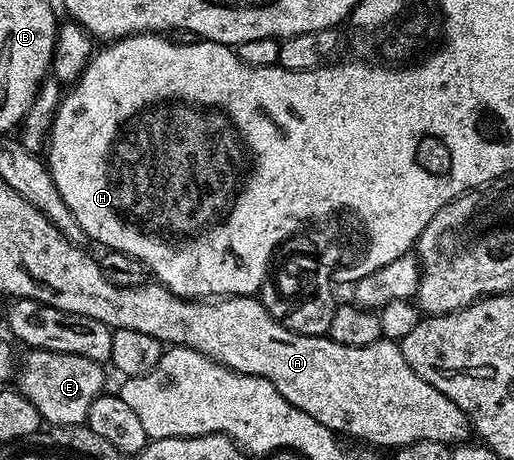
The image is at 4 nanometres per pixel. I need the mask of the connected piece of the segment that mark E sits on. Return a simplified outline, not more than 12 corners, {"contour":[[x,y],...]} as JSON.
{"contour":[[31,348],[16,388],[50,426],[86,424],[103,365]]}

